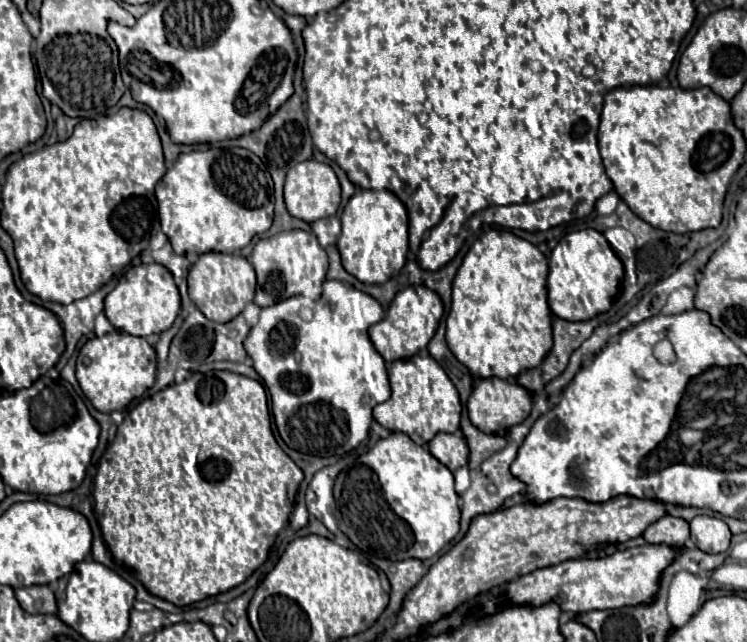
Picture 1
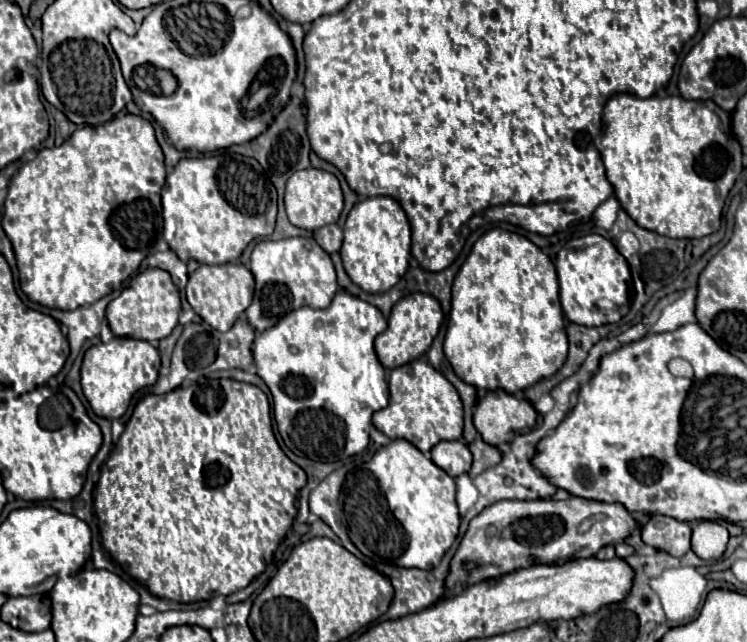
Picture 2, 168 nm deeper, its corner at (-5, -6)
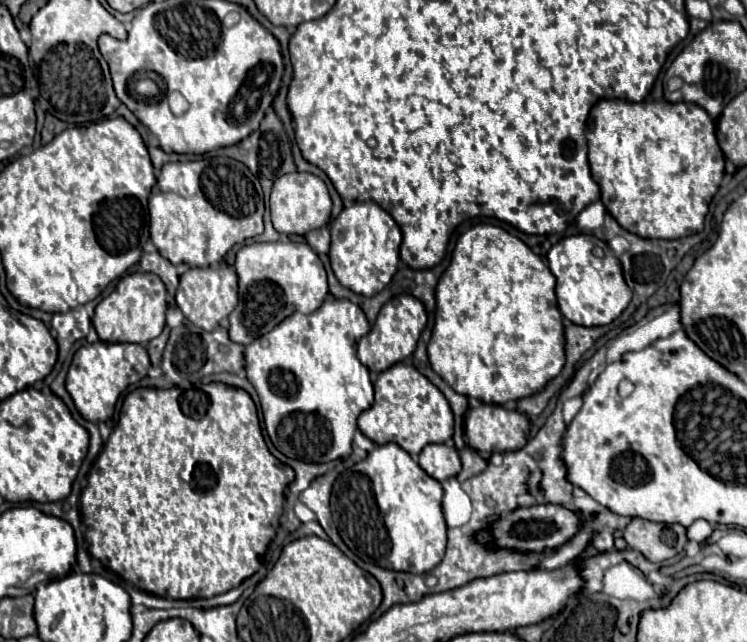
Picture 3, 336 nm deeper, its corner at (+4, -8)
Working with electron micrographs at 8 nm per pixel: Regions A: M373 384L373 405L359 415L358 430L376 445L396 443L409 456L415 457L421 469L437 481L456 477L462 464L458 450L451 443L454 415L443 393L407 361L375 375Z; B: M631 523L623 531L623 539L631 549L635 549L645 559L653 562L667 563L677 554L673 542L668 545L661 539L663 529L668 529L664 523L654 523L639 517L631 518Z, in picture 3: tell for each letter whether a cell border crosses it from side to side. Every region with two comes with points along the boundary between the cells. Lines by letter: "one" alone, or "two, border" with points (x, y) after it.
A: two, border (450, 442), (431, 442), (415, 457)
B: one

